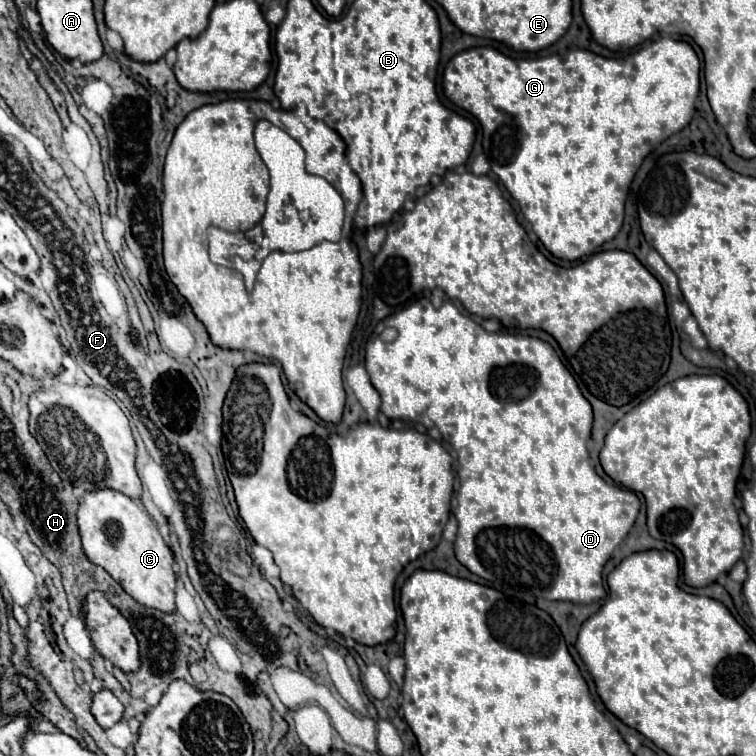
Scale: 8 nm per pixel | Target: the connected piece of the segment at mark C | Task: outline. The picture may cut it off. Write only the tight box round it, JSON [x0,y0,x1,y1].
[76,489,176,613]

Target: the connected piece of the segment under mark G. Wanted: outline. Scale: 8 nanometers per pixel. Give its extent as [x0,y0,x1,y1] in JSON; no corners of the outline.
[444,35,700,261]

